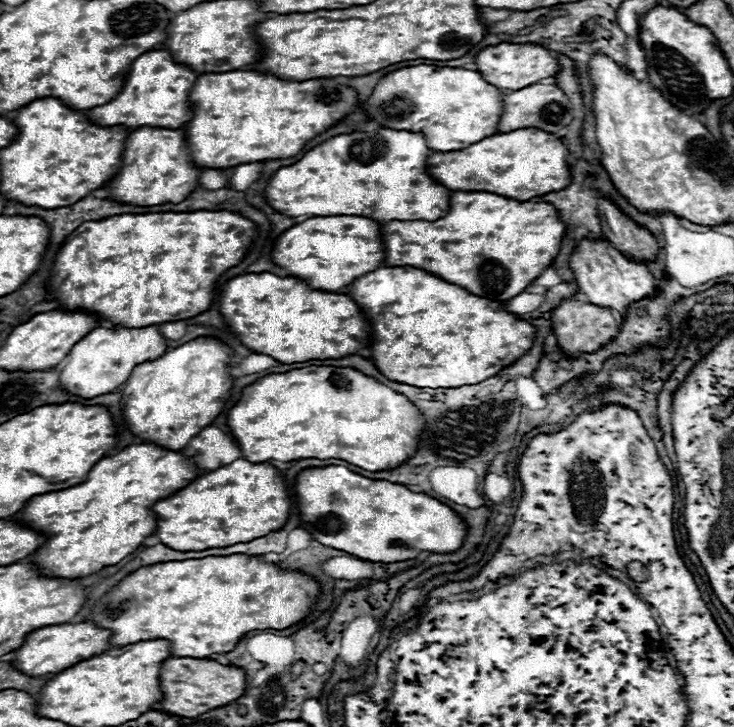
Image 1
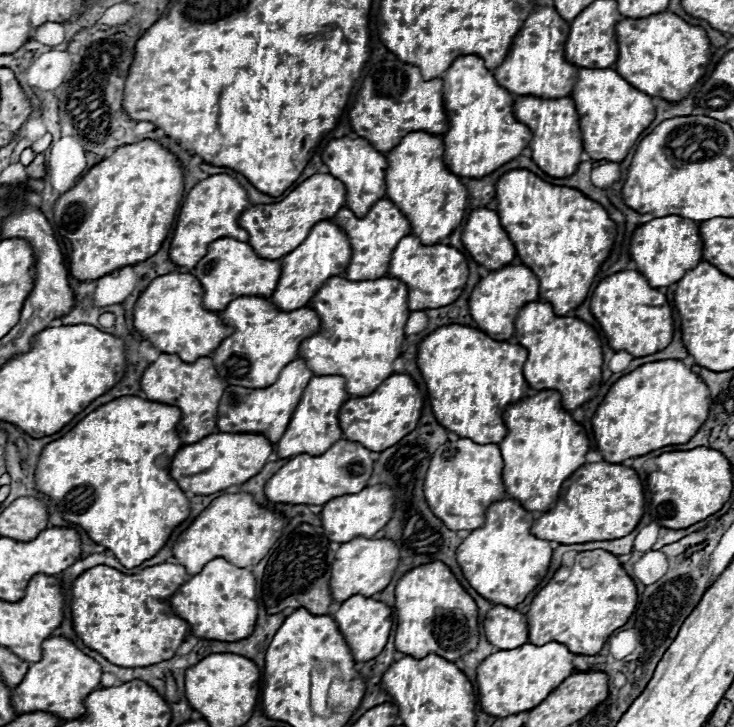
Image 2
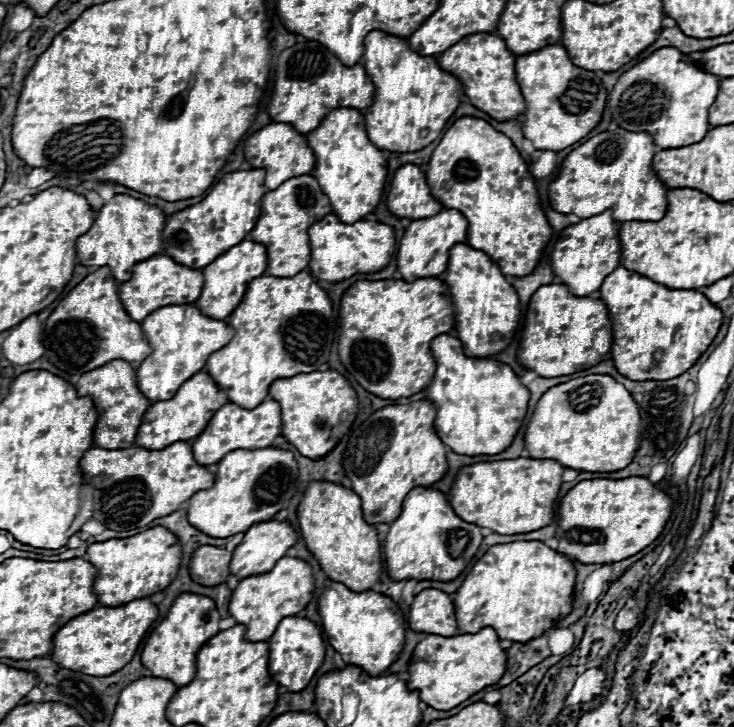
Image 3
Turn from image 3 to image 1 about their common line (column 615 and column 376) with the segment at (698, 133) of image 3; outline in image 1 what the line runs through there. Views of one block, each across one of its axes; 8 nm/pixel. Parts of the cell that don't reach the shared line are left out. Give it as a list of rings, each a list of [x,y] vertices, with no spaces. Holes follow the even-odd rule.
[[[420,64],[386,74],[362,106],[384,128],[424,132],[432,150],[454,152],[498,134],[504,94],[504,90],[488,84],[480,72]]]

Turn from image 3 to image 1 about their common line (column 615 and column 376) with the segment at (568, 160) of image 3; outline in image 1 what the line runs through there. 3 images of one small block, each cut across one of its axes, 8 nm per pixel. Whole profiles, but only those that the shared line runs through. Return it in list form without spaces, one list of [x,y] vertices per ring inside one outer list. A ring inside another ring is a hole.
[[[382,128],[374,132],[340,134],[324,144],[304,152],[294,166],[280,168],[266,188],[266,198],[272,208],[286,216],[370,216],[380,222],[390,220],[438,220],[448,214],[452,192],[438,184],[426,170],[426,160],[432,150],[426,146],[426,136],[420,132]]]

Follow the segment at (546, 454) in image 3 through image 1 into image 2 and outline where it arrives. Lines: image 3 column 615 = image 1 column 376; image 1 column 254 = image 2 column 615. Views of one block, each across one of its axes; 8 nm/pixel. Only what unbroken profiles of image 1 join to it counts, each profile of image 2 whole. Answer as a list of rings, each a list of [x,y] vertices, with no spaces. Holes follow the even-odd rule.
[[[658,360],[618,378],[592,416],[594,440],[610,464],[644,456],[670,444],[686,444],[708,418],[708,388],[682,362]]]

